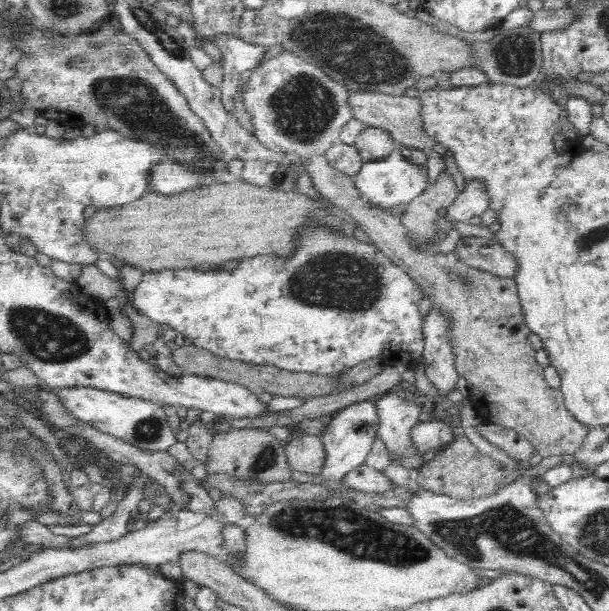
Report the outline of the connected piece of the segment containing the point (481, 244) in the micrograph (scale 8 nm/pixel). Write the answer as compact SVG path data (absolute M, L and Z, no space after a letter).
M475 236L461 237L455 251L461 260L485 272L503 277L515 278L519 274L519 262L499 242Z

